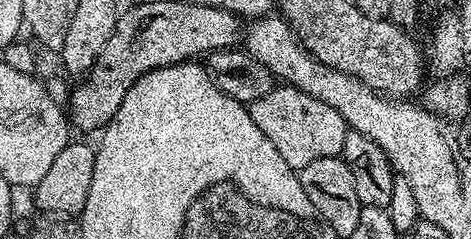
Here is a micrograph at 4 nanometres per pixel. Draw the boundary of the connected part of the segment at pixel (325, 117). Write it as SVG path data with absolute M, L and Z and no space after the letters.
M275 85L248 106L260 133L276 145L276 153L284 157L294 172L302 171L304 165L312 165L312 161L320 161L320 157L341 156L348 128L344 117L340 117L332 105L324 105L324 101L316 101L316 97L308 97L308 93L295 87Z

